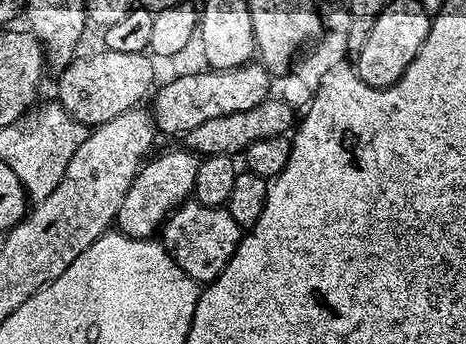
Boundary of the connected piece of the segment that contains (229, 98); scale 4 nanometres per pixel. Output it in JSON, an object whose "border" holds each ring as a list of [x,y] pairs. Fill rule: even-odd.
{"border":[[[250,61],[244,63],[242,67],[232,67],[226,71],[204,70],[193,71],[190,75],[181,75],[178,79],[171,80],[166,87],[158,86],[156,88],[155,94],[152,96],[154,99],[151,114],[153,126],[160,134],[162,131],[165,135],[181,137],[184,136],[185,132],[195,129],[195,125],[203,125],[203,121],[212,121],[214,117],[227,117],[231,113],[255,109],[255,105],[259,105],[263,100],[270,98],[269,82],[271,82],[271,76],[259,61]]]}

